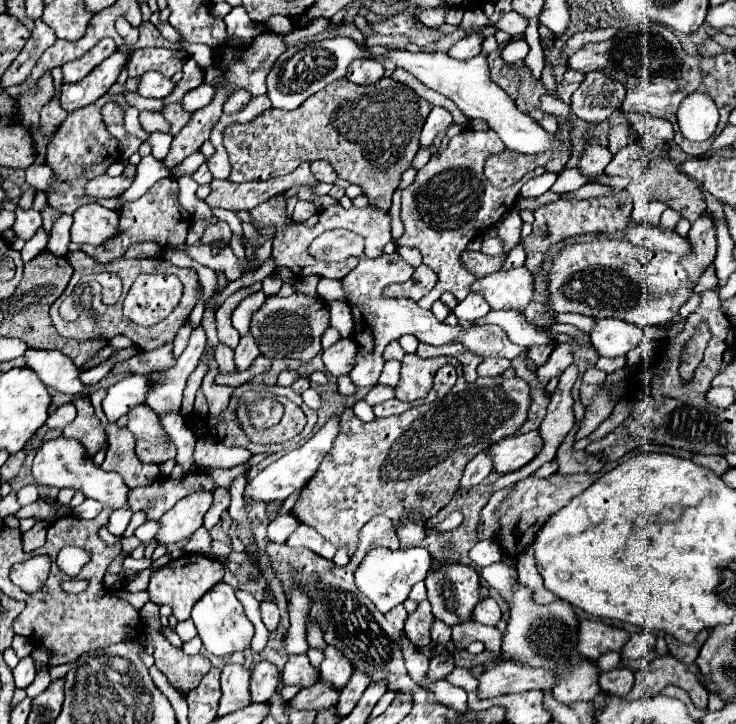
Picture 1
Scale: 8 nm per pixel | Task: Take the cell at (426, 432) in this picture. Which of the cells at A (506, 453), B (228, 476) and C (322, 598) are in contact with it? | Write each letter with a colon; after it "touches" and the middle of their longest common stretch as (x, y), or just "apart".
A: touches (501, 439)
B: apart
C: touches (364, 526)

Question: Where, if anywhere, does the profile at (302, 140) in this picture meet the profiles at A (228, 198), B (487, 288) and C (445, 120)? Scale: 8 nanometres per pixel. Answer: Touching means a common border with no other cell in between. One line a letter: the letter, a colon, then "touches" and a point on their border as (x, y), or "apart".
A: touches (269, 177)
B: apart
C: touches (422, 127)

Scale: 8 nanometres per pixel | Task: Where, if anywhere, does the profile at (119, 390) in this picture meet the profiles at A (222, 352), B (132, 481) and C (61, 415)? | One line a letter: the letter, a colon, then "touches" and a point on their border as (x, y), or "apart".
A: apart
B: touches (103, 411)
C: apart

